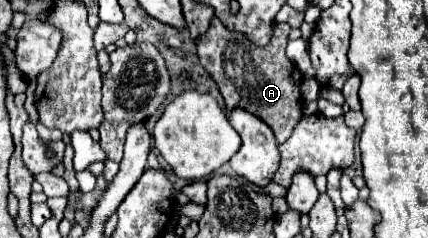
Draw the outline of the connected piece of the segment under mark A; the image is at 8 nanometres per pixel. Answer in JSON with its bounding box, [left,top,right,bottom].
[196,17,302,143]

